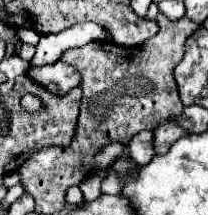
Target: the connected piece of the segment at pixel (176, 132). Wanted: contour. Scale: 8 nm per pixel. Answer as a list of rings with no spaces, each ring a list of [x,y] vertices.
[[[165,122],[161,128],[155,130],[155,150],[157,150],[157,154],[167,152],[173,142],[177,142],[179,138],[183,138],[183,136],[187,136],[187,134],[189,134],[189,132],[183,130],[179,124],[175,124],[175,122]]]

